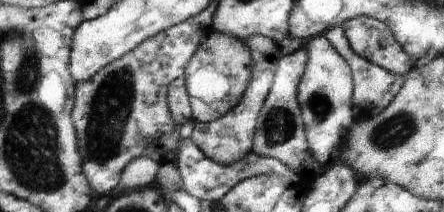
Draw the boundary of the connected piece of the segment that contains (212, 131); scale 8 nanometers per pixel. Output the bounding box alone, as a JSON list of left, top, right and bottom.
[191,35,279,166]

